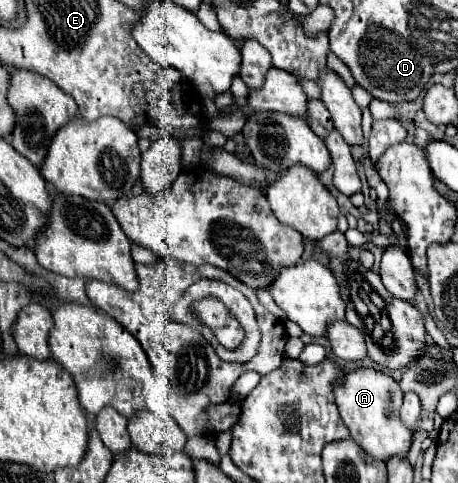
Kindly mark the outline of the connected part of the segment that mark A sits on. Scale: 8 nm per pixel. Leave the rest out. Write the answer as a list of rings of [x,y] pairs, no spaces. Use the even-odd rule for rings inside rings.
[[[356,367],[344,373],[338,385],[334,385],[336,405],[340,409],[342,421],[350,429],[352,439],[362,445],[366,453],[376,459],[388,461],[392,455],[408,453],[412,445],[412,433],[400,421],[400,407],[404,393],[398,387],[398,381],[382,371],[370,367]]]

